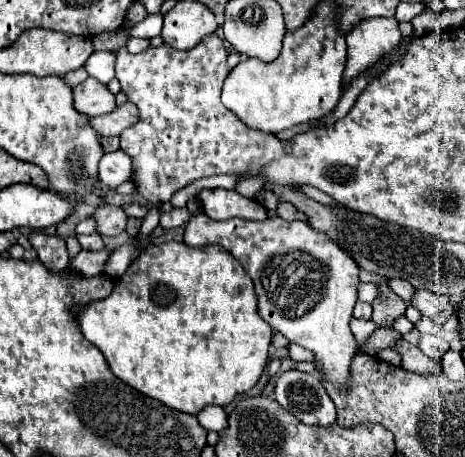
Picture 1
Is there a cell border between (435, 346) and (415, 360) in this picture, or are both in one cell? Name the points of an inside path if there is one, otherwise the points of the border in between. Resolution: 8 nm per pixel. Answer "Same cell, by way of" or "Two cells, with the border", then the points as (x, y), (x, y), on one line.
Two cells, with the border (418, 346), (419, 349), (421, 349), (421, 351), (425, 355), (427, 355), (427, 357), (430, 357), (431, 359), (434, 359), (438, 362), (442, 362)

